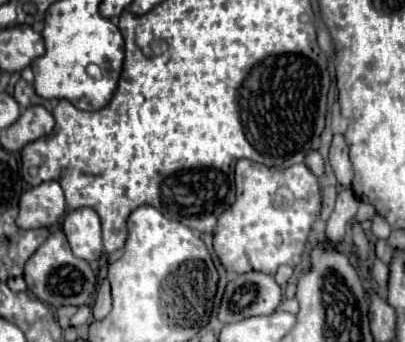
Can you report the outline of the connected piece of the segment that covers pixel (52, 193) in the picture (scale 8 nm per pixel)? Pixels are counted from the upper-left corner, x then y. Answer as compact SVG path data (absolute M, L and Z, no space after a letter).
M41 182L23 192L17 226L23 230L49 228L65 214L65 196L59 182Z

